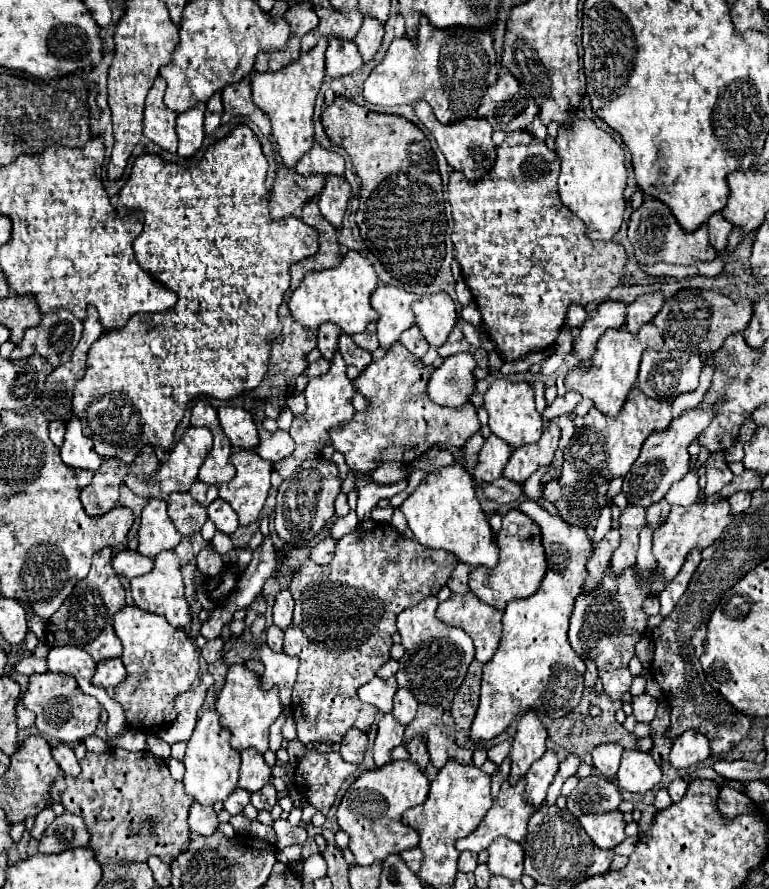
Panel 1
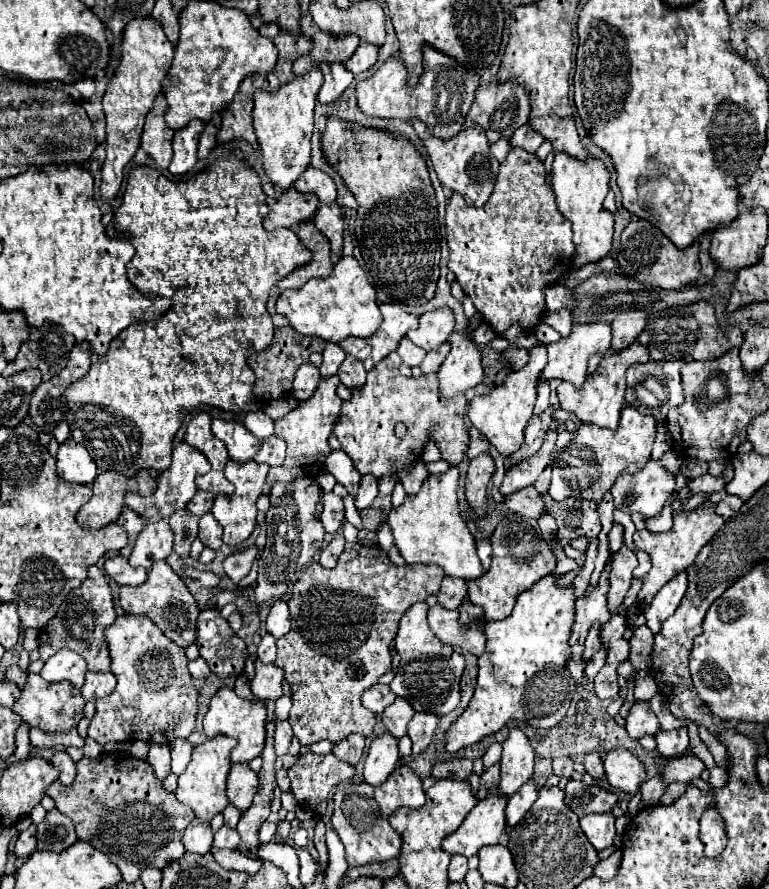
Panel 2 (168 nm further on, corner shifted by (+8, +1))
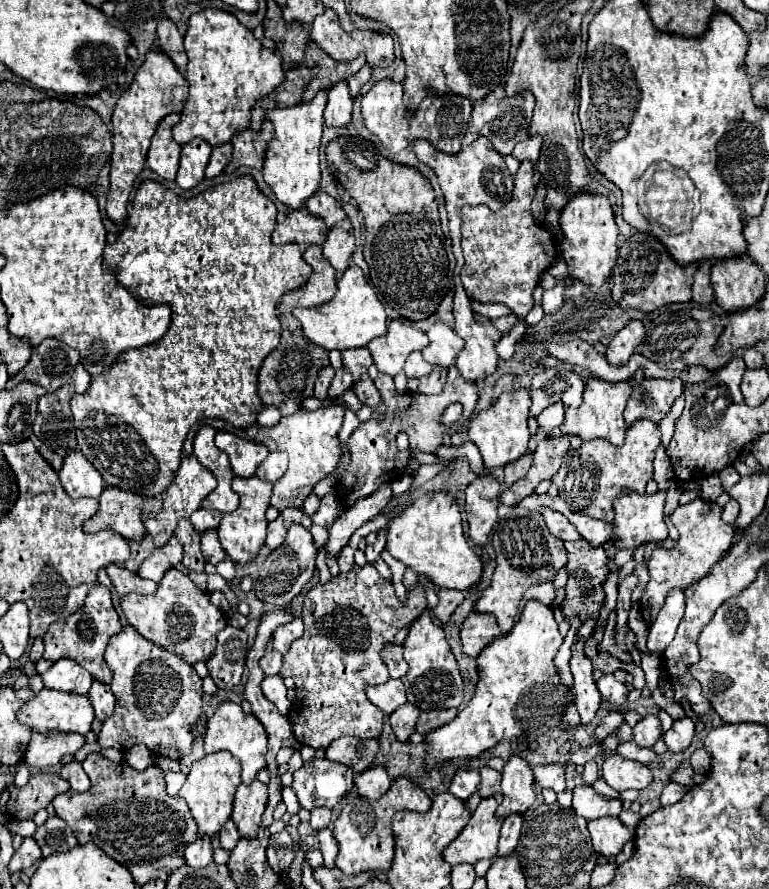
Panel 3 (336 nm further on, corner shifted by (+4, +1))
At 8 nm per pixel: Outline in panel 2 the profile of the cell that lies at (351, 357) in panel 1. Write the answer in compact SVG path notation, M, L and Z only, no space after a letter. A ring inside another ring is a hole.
M347 355L339 369L341 383L347 385L349 389L359 389L359 387L363 387L365 377L367 377L367 371L363 369L363 363L359 359L355 359L353 355Z

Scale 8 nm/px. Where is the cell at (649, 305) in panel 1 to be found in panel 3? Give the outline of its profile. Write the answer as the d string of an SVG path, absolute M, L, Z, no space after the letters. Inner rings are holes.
M629 321L625 327L621 327L607 345L605 357L609 359L609 363L613 363L613 365L625 363L635 353L637 343L643 339L643 335L645 335L643 321Z

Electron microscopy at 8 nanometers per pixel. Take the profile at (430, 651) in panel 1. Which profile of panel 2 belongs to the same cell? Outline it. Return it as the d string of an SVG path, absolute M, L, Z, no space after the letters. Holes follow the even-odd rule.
M415 603L403 615L395 647L399 653L399 667L395 669L395 679L391 681L393 693L407 699L415 711L435 713L439 717L451 713L459 705L459 681L465 669L465 657L433 635L427 625L427 603Z

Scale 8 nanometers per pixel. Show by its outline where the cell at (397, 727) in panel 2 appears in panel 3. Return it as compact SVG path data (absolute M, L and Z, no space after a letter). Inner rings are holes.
M405 703L395 713L389 715L389 723L393 727L393 733L399 741L407 741L411 733L415 733L415 723L419 717L419 709L411 703Z

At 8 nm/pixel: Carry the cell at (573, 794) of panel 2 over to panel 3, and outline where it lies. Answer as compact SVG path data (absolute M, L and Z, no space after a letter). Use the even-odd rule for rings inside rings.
M581 785L581 787L573 789L573 809L577 815L591 821L591 819L599 819L605 815L619 815L621 813L621 801L619 799L607 799L607 797L599 795L593 787Z

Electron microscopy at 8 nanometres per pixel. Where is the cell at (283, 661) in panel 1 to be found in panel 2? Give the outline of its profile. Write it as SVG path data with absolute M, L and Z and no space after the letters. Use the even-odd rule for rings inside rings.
M255 663L255 679L251 681L251 691L257 699L279 699L283 695L283 669L275 665Z

